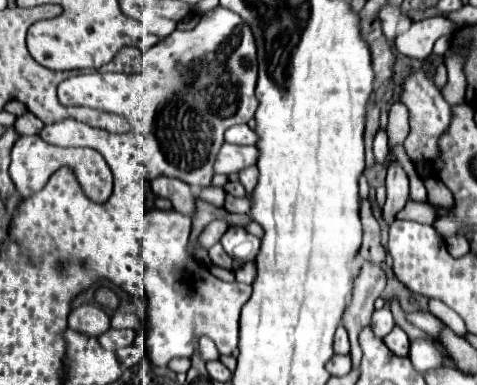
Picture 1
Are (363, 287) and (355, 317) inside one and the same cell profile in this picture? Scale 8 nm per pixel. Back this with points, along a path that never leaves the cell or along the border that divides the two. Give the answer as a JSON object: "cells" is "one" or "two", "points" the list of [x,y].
{"cells":"one","points":[[359,302]]}

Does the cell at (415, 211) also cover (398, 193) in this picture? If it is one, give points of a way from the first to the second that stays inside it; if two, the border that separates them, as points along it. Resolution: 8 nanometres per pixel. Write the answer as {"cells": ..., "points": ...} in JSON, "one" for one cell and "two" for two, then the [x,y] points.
{"cells":"two","points":[[395,219],[395,216],[398,214],[399,211],[401,211],[406,206],[406,203],[410,198]]}

